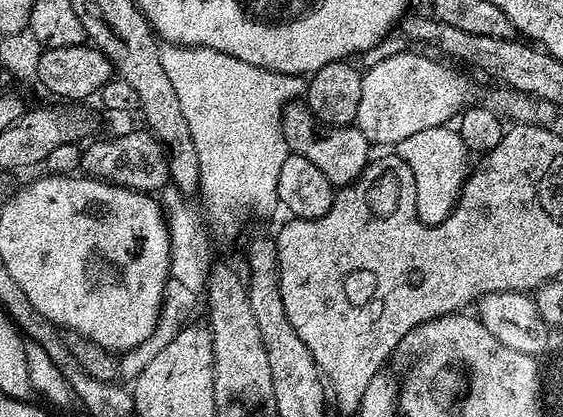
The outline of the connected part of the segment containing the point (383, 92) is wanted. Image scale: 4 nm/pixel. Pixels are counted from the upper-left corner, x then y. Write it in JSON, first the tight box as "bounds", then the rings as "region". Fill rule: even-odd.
{"bounds":[355,51,476,146],"region":[[[419,51],[394,53],[384,60],[375,61],[369,72],[362,75],[362,98],[358,101],[355,127],[366,134],[373,144],[399,146],[406,138],[422,130],[442,128],[451,118],[459,117],[465,108],[475,105],[476,88],[447,63],[428,56],[419,56]]]}

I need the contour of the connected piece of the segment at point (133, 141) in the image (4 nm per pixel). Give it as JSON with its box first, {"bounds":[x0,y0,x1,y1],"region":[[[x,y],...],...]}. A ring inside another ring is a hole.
{"bounds":[80,130,169,194],"region":[[[147,130],[141,132],[128,132],[125,136],[112,136],[109,140],[93,139],[80,154],[80,172],[93,180],[107,180],[109,184],[117,184],[123,188],[129,188],[135,192],[146,192],[149,194],[159,193],[159,188],[169,183],[168,157],[164,151],[163,144]]]}

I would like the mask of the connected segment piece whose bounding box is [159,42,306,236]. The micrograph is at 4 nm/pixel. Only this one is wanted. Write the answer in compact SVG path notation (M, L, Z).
M166 42L160 47L159 58L194 141L199 170L198 196L202 198L204 212L218 233L232 236L248 214L268 214L277 209L278 175L290 155L285 135L282 134L281 118L285 105L303 95L305 81L299 76L252 66L213 48L186 47Z

